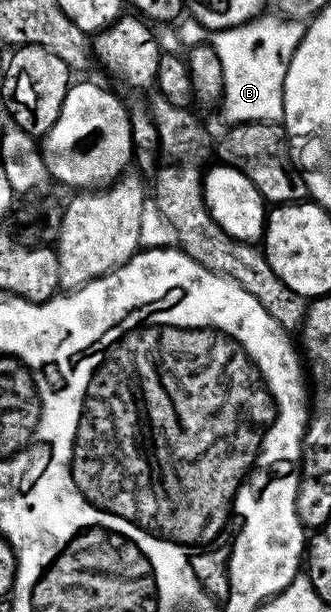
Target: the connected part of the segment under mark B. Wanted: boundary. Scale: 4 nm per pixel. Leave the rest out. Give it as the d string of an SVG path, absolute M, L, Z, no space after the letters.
M261 17L248 23L244 22L240 26L234 26L228 33L230 35L221 35L217 39L216 46L218 48L226 47L229 50L230 59L226 58L223 62L223 79L225 85L223 88L223 104L225 103L225 115L230 120L230 124L236 125L238 123L273 123L280 120L284 116L285 110L283 109L283 89L285 88L285 74L287 73L287 65L291 61L291 57L295 53L295 49L298 47L299 41L305 35L306 24L300 22L297 17L289 17L293 19L269 19L267 17Z

